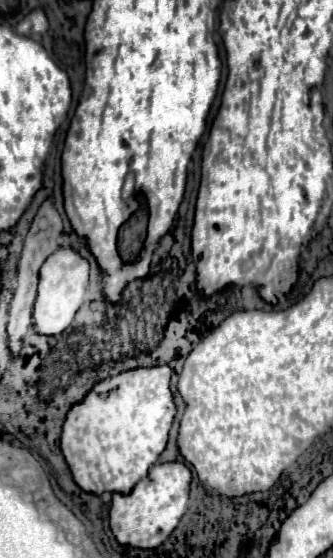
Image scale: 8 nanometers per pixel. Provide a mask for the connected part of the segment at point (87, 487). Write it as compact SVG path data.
M168 364L126 370L122 374L96 382L94 388L84 396L84 400L74 404L68 410L68 416L62 428L60 448L72 470L76 484L84 492L128 494L136 486L136 482L148 474L148 468L158 460L158 456L168 444L168 432L176 416L176 404L170 390L170 378L172 378L172 368Z

